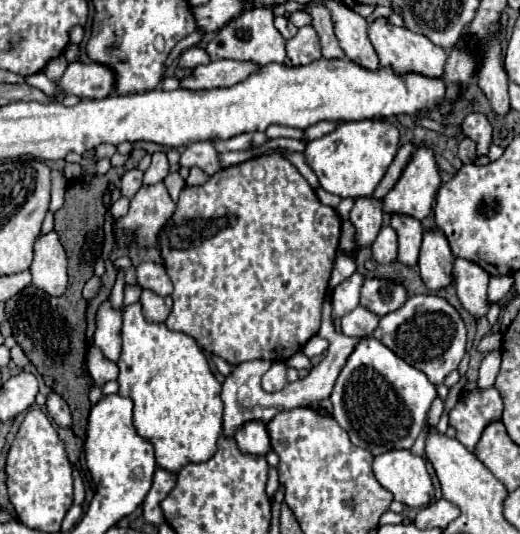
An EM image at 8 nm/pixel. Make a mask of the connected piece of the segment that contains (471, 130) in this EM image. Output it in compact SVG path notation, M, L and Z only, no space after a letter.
M470 113L462 121L462 129L464 129L464 135L476 143L474 155L476 157L488 155L488 149L492 145L492 125L490 125L490 121L480 113Z

